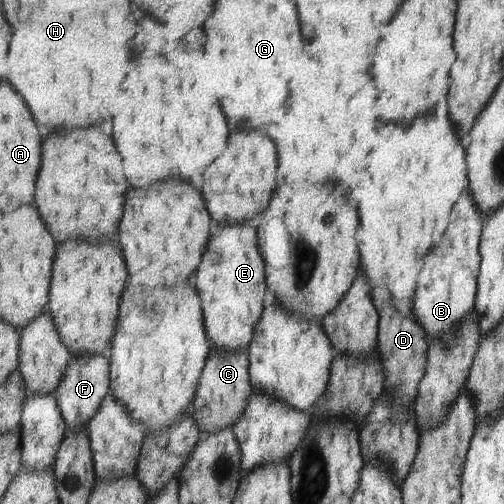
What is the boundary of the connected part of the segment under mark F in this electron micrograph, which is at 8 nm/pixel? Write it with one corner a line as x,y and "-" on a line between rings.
85,354
85,356
73,358
69,368
65,369
63,380
55,390
55,398
59,402
61,414
67,424
66,434
73,432
86,432
93,416
101,410
101,404
111,389
111,365
109,358
100,354

